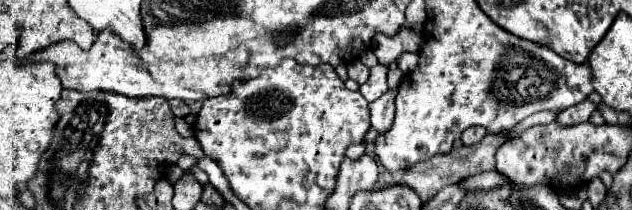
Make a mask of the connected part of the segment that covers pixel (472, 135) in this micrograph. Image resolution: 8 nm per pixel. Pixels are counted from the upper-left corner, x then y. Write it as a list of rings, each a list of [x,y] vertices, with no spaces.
[[[471,126],[461,134],[461,140],[465,146],[473,146],[473,144],[481,142],[485,138],[485,134],[487,134],[487,130],[483,126]]]

